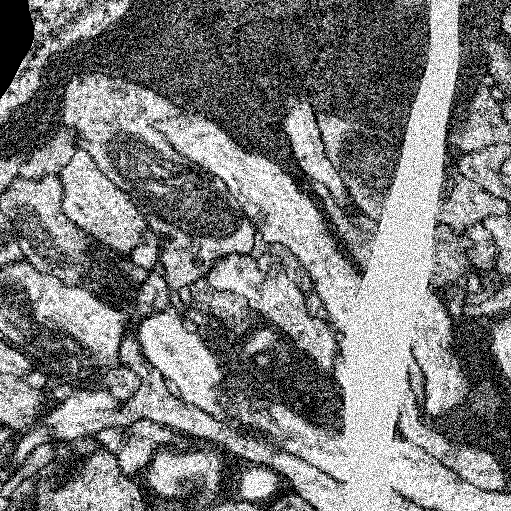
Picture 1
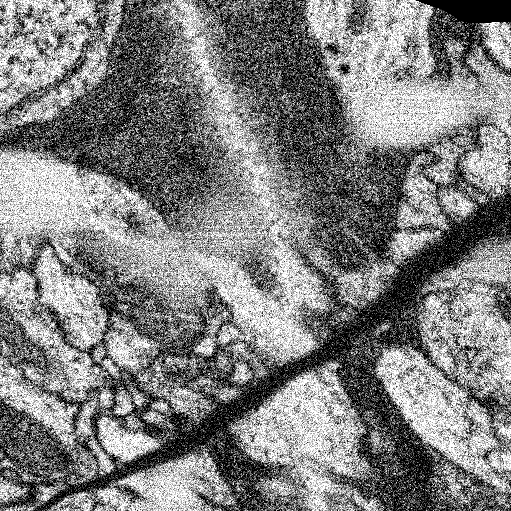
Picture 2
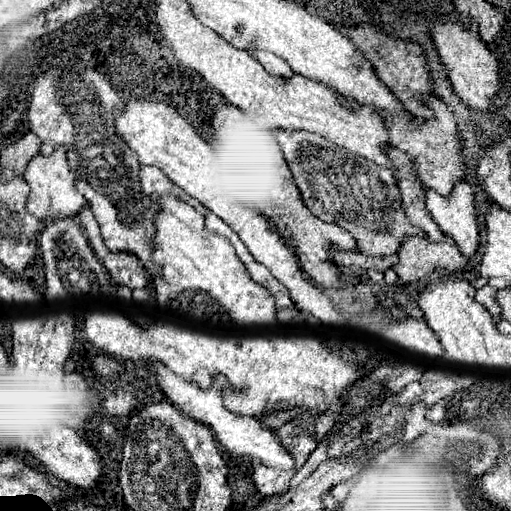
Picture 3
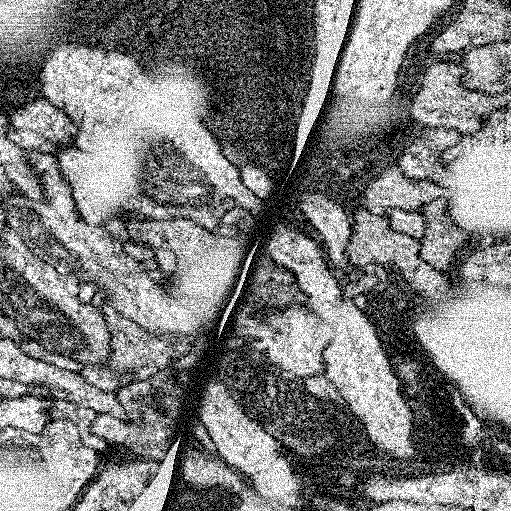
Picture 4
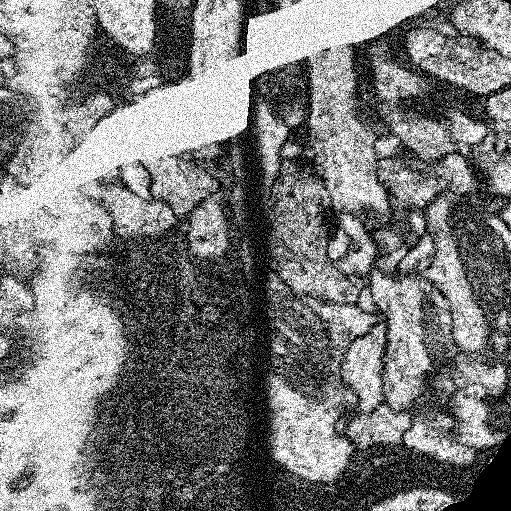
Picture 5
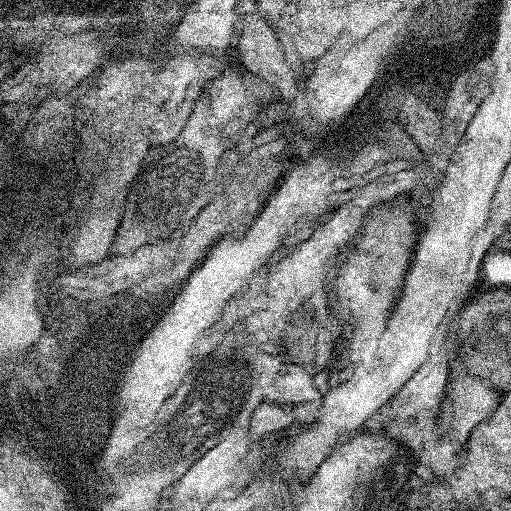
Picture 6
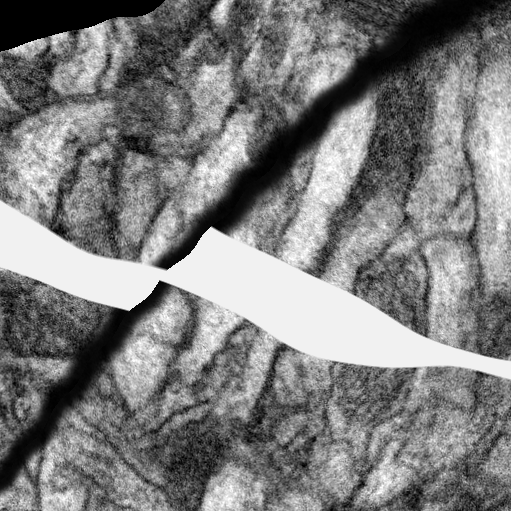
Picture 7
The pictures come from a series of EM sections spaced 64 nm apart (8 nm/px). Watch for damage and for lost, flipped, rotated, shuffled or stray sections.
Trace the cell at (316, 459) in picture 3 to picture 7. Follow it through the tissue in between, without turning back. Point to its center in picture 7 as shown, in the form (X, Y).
(79, 423)

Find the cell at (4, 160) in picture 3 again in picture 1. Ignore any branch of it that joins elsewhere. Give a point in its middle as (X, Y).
(51, 158)

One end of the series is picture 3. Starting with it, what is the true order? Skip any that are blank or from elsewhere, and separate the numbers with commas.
3, 7, 6, 1, 2, 5, 4

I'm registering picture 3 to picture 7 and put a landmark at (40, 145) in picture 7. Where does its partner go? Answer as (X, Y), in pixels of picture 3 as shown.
(49, 441)

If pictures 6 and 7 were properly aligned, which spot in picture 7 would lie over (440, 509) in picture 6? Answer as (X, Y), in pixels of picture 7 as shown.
(77, 101)

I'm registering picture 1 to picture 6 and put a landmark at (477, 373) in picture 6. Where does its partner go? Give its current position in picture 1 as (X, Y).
(152, 452)

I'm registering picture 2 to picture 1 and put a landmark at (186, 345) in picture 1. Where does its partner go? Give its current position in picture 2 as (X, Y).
(134, 437)

